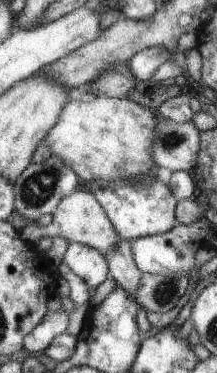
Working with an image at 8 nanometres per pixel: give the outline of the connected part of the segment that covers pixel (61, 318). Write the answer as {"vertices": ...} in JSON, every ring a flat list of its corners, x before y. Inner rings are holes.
{"vertices":[[62,310,47,311,43,319,25,335,22,349,29,355,40,355,53,341,53,337,66,332,67,313]]}

